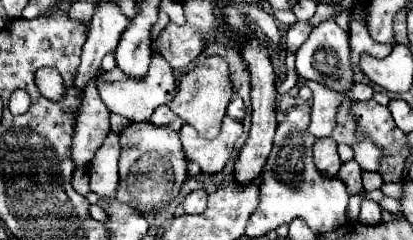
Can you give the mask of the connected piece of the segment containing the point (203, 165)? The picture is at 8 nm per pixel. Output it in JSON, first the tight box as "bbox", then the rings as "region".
{"bbox":[178,116,242,174],"region":[[[226,116],[222,120],[222,130],[214,140],[200,138],[194,132],[194,128],[190,128],[188,124],[184,124],[182,130],[178,132],[182,148],[186,152],[186,158],[194,160],[200,166],[200,170],[206,174],[222,172],[240,134],[242,134],[240,120],[234,120],[230,116]]]}

